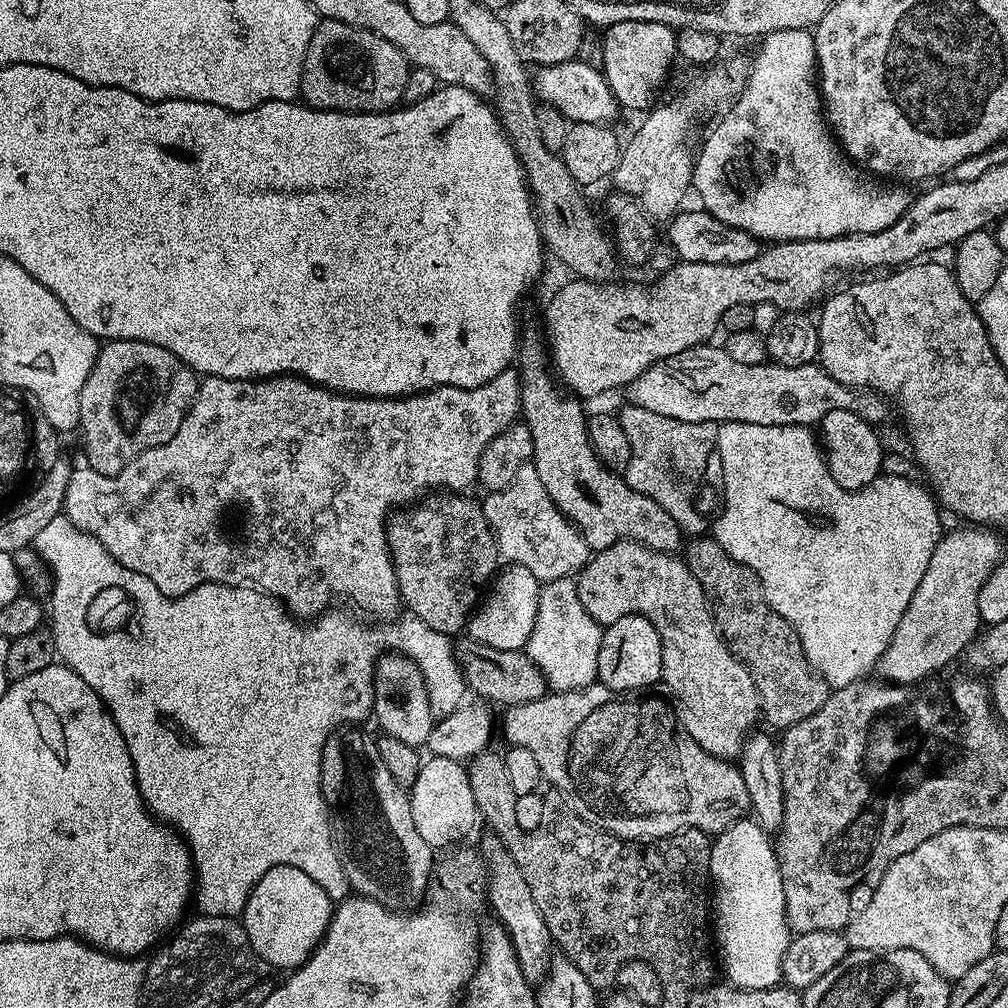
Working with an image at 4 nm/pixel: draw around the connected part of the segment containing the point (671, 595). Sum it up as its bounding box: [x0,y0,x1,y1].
[576,540,761,761]

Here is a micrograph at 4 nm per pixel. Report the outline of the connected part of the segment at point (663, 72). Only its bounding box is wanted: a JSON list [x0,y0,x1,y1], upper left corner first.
[600,20,676,111]

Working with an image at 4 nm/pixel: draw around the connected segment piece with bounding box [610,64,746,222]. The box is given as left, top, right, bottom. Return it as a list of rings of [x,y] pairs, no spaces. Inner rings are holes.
[[[732,64],[728,69],[712,66],[704,77],[690,85],[681,96],[673,98],[669,104],[657,103],[645,115],[640,129],[623,145],[620,161],[610,180],[619,191],[635,196],[644,208],[644,213],[653,221],[667,221],[681,211],[684,199],[692,188],[692,170],[694,167],[694,149],[697,147],[696,127],[700,116],[711,112],[719,113],[725,106],[731,105],[740,95],[746,79],[745,69]]]

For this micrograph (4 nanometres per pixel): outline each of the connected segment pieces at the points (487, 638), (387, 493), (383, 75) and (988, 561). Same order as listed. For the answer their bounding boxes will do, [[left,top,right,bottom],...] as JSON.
[[466,564,541,649],[62,370,521,622],[300,19,410,112],[874,526,1005,684]]

